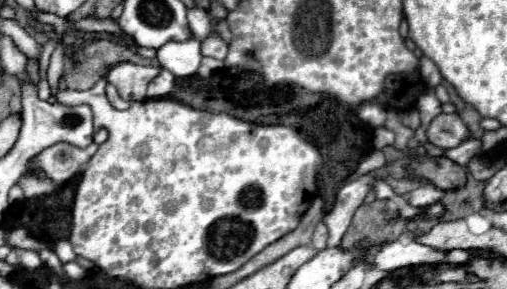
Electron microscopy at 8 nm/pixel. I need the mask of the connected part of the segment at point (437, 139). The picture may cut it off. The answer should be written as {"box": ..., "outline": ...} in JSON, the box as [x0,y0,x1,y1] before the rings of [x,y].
{"box":[427,113,469,149],"outline":[[[441,113],[427,127],[427,139],[441,149],[457,147],[467,137],[469,137],[469,129],[465,127],[465,123],[459,119],[457,113],[451,115]]]}

